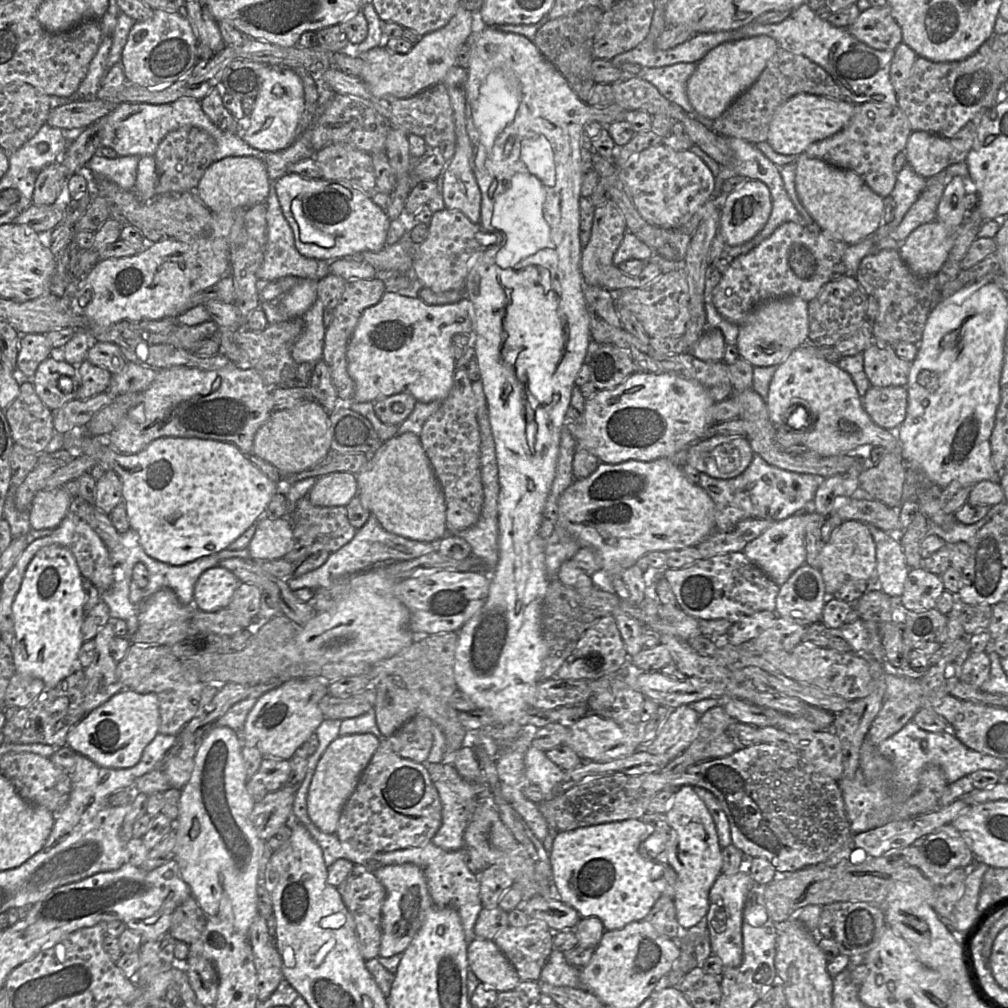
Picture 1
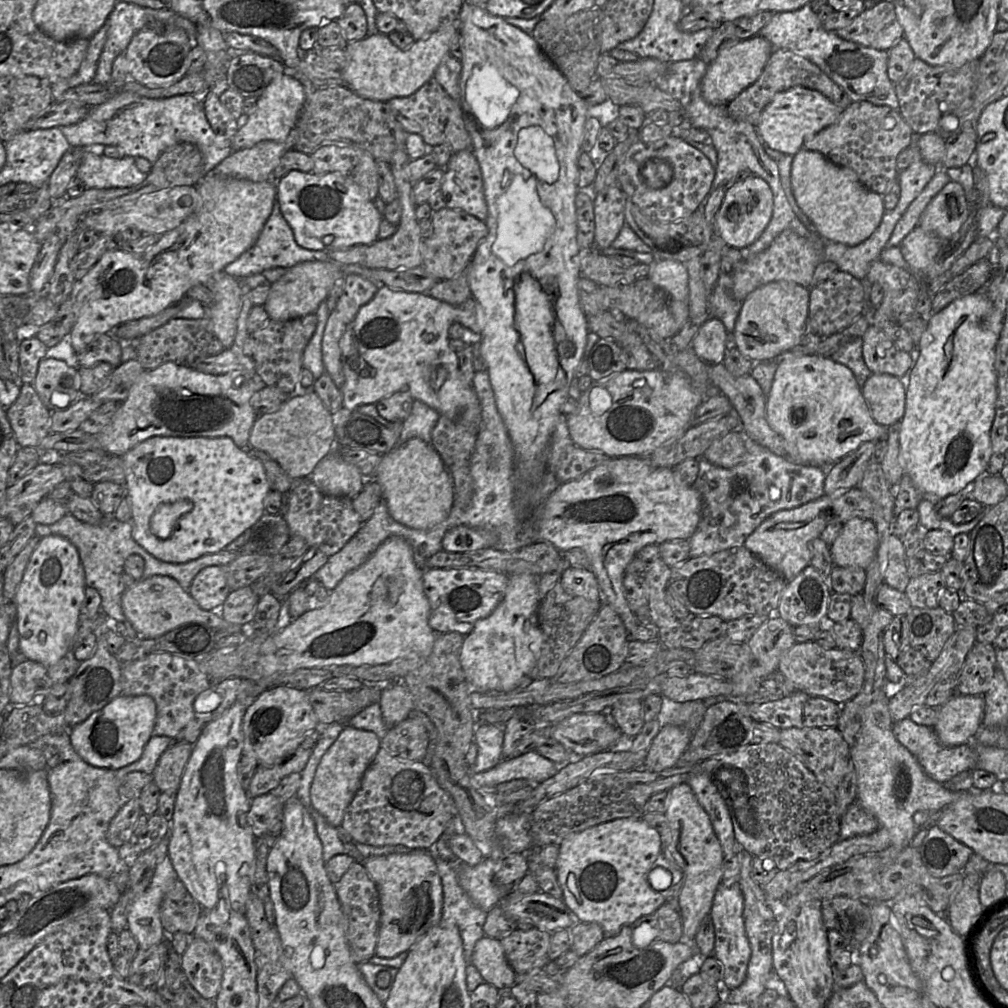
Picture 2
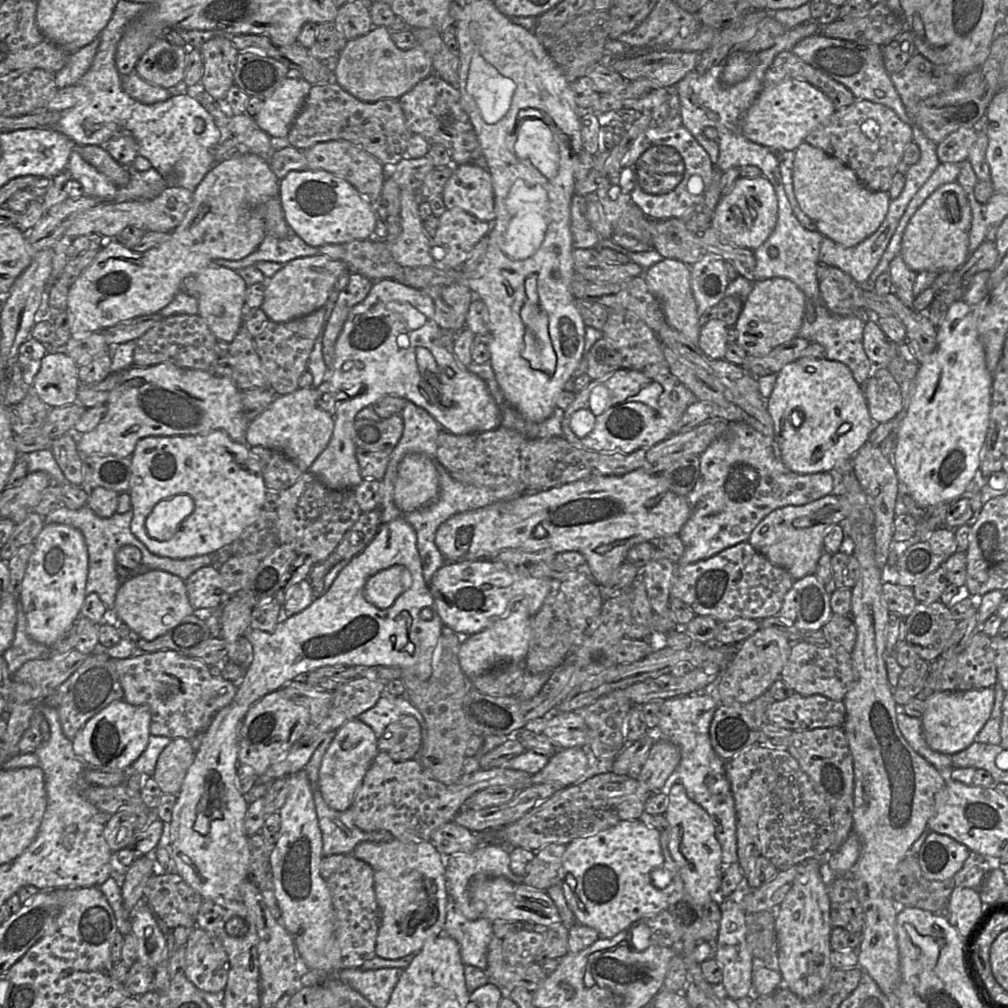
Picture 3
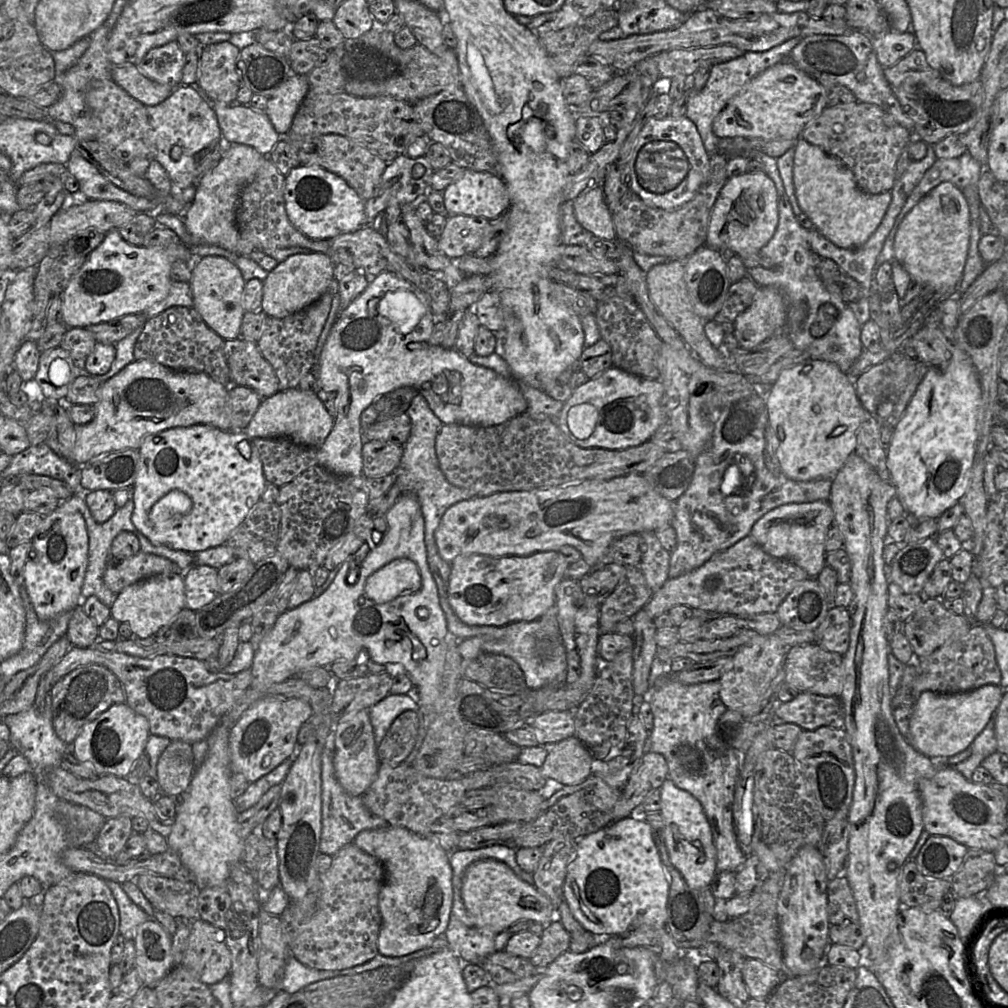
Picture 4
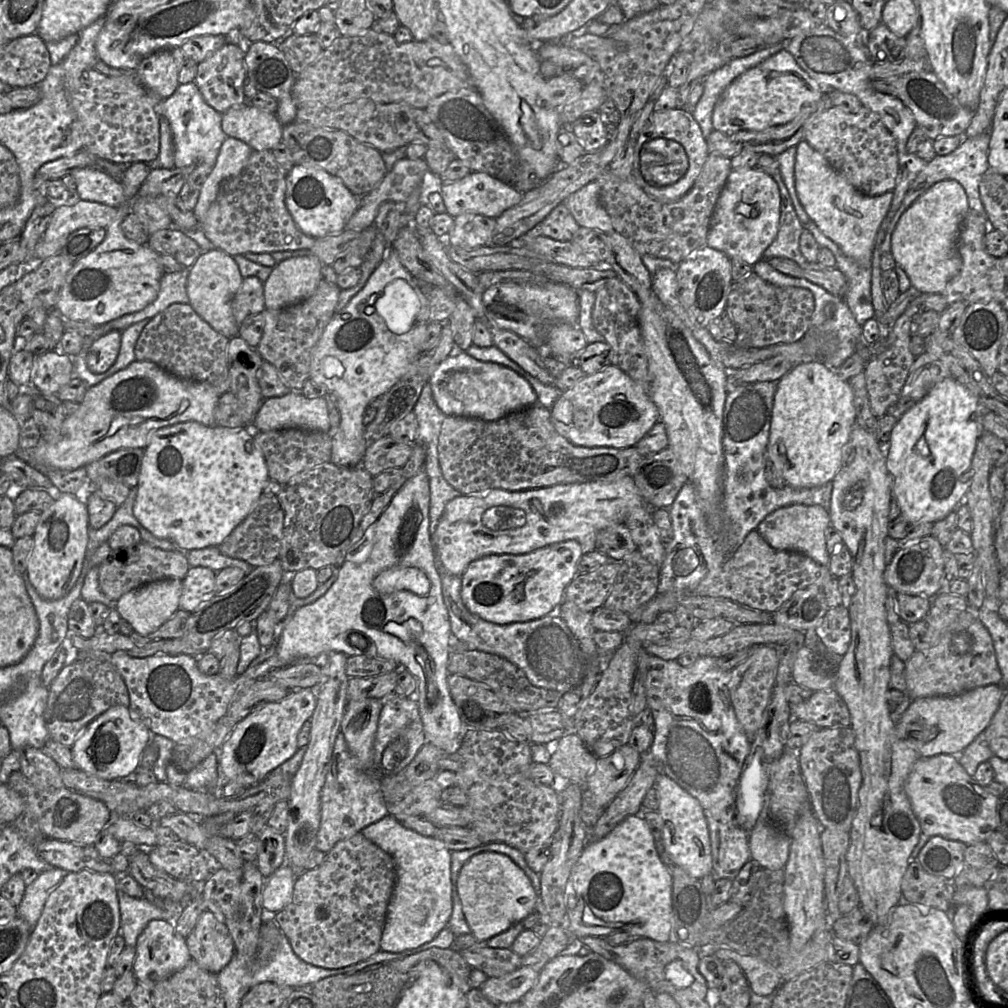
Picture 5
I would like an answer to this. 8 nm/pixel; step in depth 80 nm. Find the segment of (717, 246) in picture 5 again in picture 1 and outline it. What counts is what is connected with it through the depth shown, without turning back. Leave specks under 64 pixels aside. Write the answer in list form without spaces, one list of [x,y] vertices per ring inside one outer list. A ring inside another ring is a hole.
[[[748,179],[725,195],[721,204],[719,232],[726,247],[751,240],[765,226],[771,209],[770,190],[757,179]]]

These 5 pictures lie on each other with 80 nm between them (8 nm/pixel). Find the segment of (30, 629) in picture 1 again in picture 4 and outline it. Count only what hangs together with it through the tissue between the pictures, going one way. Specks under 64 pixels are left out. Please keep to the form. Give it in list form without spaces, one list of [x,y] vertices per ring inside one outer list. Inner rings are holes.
[[[58,507],[43,518],[32,543],[24,568],[25,587],[37,617],[48,621],[80,604],[89,550],[84,517],[79,512],[65,512]]]

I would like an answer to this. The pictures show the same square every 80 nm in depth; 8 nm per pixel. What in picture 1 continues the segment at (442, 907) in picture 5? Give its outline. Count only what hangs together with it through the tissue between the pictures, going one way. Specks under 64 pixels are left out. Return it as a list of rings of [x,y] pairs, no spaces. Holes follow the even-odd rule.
[[[415,864],[387,865],[374,875],[384,886],[386,898],[382,906],[380,957],[403,954],[421,928],[429,911],[435,907],[423,871]]]

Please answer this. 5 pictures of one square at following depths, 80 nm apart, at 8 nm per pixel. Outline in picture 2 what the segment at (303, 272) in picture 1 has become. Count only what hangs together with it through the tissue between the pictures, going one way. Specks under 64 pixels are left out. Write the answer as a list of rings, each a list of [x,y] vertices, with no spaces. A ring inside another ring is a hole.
[[[276,195],[272,213],[267,219],[256,243],[238,259],[225,266],[224,271],[241,280],[246,276],[262,273],[270,268],[281,267],[289,269],[301,262],[315,260],[329,261],[331,259],[326,251],[308,250],[297,244],[291,227],[282,215]]]

